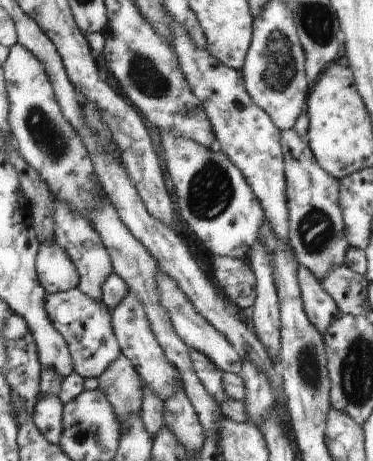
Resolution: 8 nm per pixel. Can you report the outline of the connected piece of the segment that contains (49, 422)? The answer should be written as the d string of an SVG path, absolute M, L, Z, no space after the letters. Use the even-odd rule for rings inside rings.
M55 395L38 397L34 406L33 422L48 443L59 444L62 435L63 403Z

